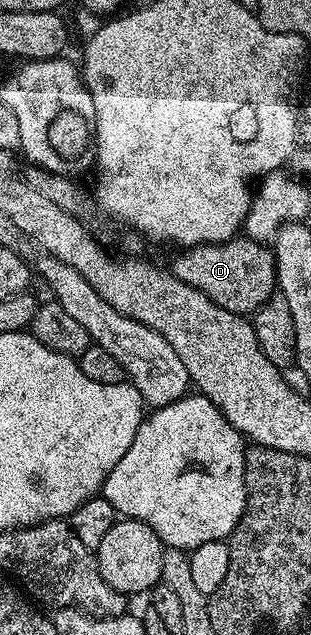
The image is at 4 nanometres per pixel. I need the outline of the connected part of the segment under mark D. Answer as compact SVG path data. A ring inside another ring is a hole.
M234 236L227 242L182 249L173 258L171 272L183 284L199 288L203 296L215 300L219 308L242 316L252 316L277 290L277 262L268 245L247 236Z

